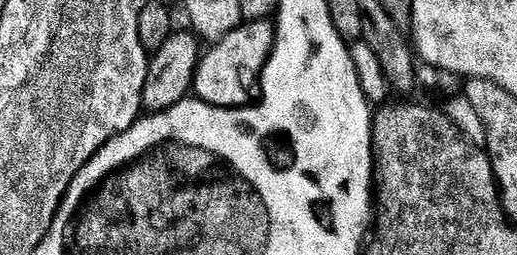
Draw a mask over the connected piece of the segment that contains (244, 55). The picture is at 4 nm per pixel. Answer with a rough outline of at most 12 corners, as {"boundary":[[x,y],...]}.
{"boundary":[[270,20],[243,21],[199,57],[198,101],[251,105],[274,51]]}

